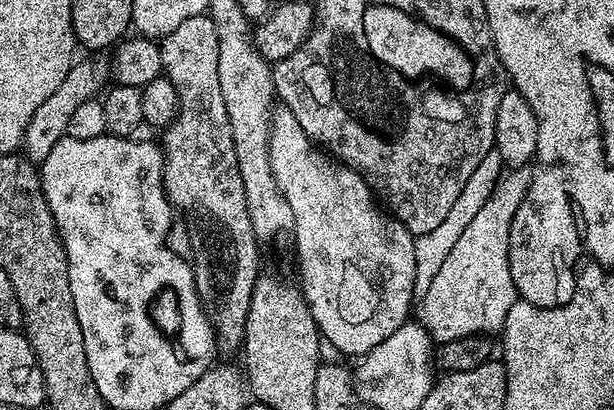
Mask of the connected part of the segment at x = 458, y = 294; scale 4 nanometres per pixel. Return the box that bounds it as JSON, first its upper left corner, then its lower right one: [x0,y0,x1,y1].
[418,167,533,343]

